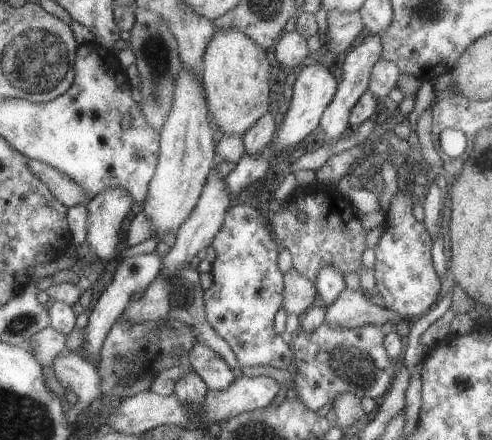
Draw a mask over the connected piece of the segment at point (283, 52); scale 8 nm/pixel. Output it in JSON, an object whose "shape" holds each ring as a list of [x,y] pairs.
{"shape":[[[289,31],[276,42],[272,55],[284,72],[292,73],[292,68],[302,63],[310,53],[306,47],[306,39],[298,31]]]}

